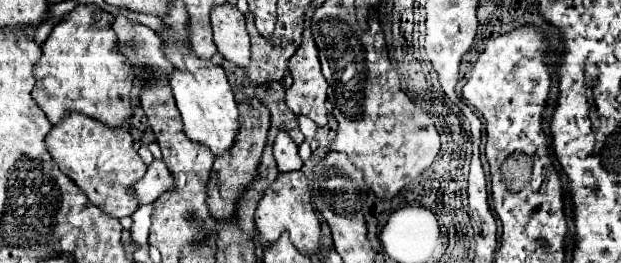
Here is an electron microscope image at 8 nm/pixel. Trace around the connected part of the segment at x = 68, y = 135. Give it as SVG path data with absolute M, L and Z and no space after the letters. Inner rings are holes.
M67 113L67 117L63 117L63 121L59 121L59 125L51 127L45 141L47 141L47 151L53 157L53 161L59 165L59 169L73 183L77 183L77 187L81 187L85 191L89 201L93 205L97 205L103 213L121 219L121 217L129 217L137 211L137 201L129 189L131 189L131 183L135 183L143 177L143 173L147 171L147 165L141 161L139 153L133 149L133 137L127 129L123 129L123 127L111 129L109 125L99 125L99 121L91 121L91 117L83 117L81 113Z

